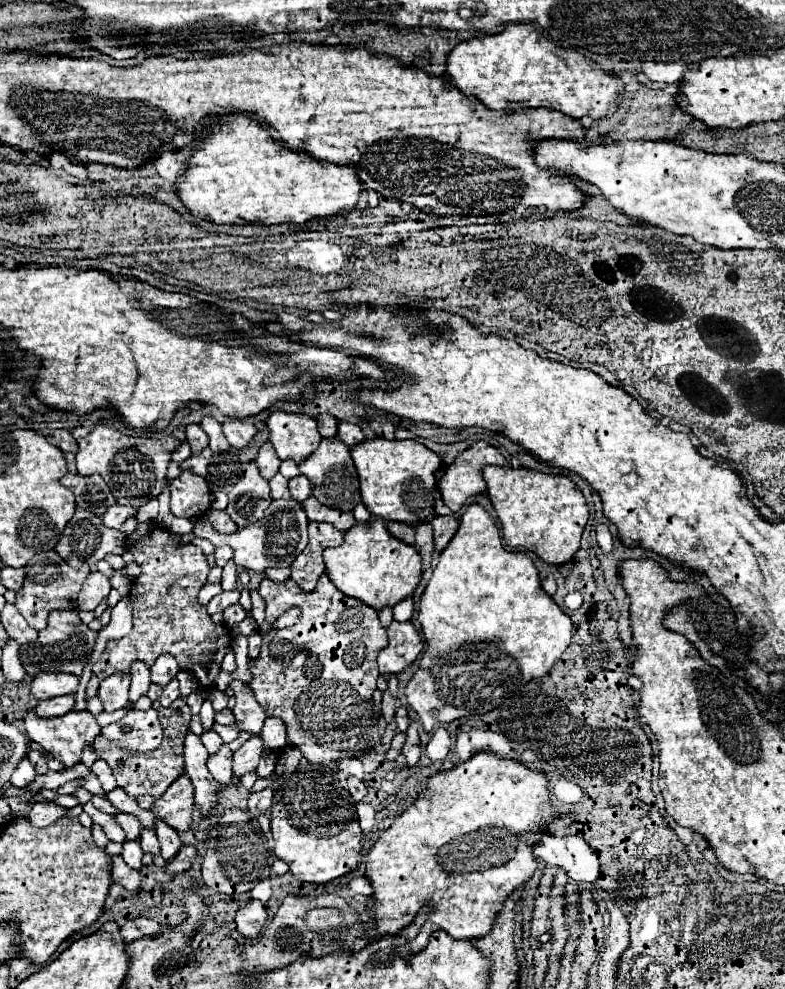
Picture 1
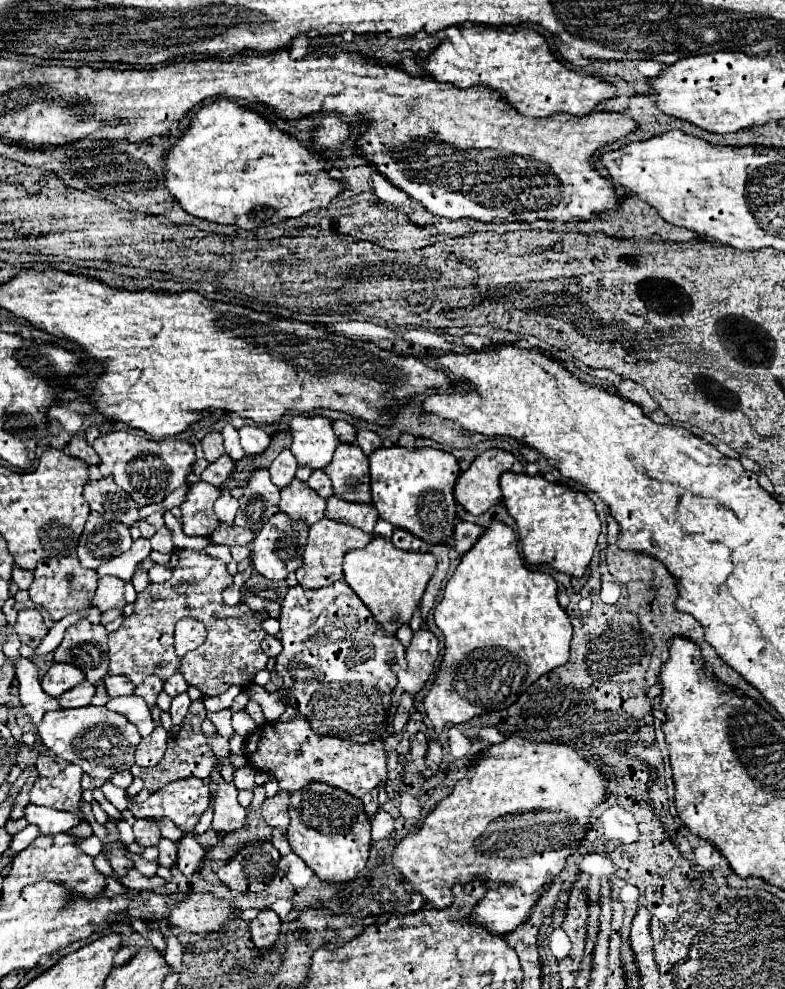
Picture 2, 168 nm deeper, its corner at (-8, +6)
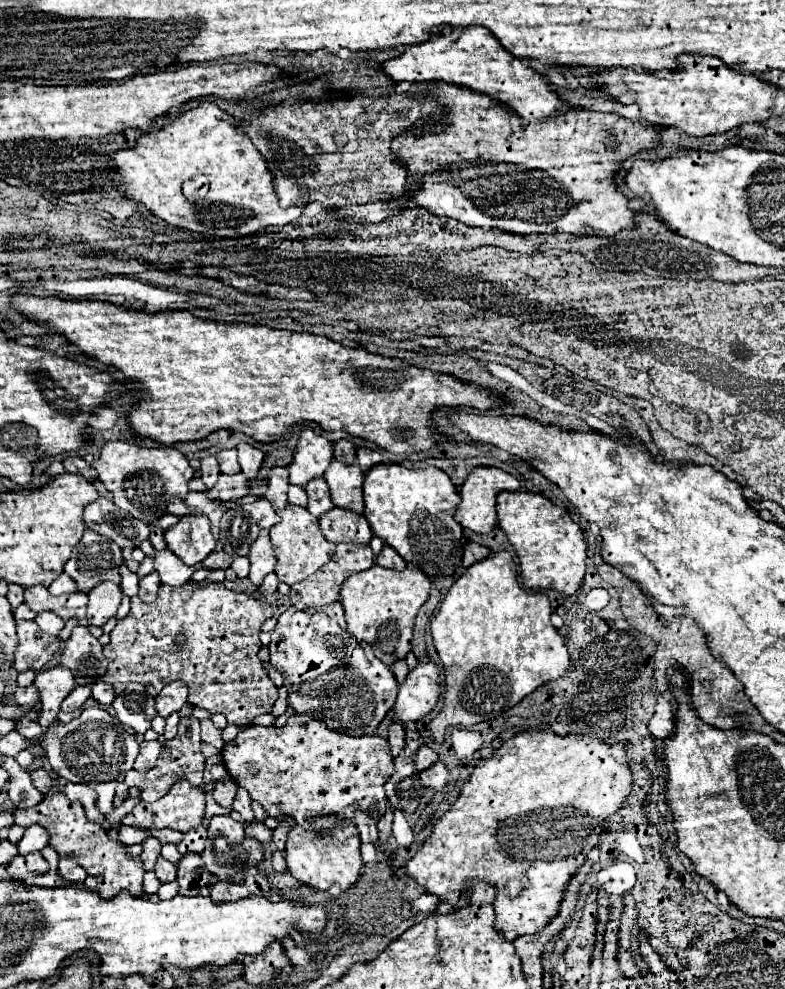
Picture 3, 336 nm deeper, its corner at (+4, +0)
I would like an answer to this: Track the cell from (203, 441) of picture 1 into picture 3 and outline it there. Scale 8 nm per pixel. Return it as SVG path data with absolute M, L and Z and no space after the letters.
M205 457L205 459L201 461L201 481L205 483L207 489L215 487L219 473L221 473L221 471L219 471L219 463L217 463L215 457Z

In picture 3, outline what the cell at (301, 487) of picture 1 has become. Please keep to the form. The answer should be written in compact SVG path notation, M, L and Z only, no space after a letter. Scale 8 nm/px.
M323 477L309 481L307 497L309 497L307 511L311 515L315 515L315 517L323 517L325 513L329 513L335 507L333 501L331 501L331 495L329 495L329 485L327 485L327 481Z

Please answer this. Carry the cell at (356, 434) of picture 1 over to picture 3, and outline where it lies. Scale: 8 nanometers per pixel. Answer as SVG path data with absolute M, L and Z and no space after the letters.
M363 447L363 449L357 449L357 463L359 463L359 467L367 473L371 467L375 467L375 465L379 465L383 459L381 459L381 453L379 451L373 451L373 449L367 449L367 447Z

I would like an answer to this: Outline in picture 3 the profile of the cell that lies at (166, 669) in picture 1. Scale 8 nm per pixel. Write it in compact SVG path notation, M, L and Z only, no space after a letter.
M175 681L163 687L163 691L159 693L159 697L155 699L157 703L157 711L161 717L167 717L175 711L179 711L185 703L187 703L187 685L183 681Z

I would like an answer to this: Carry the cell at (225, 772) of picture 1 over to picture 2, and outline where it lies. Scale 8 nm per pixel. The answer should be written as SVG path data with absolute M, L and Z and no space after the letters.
M239 767L233 773L233 783L237 789L249 789L255 785L255 771L253 767Z

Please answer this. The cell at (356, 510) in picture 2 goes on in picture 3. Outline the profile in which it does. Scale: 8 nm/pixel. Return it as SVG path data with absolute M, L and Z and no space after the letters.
M339 507L329 511L329 515L323 515L319 523L325 539L331 543L369 545L373 537L373 531L363 515L357 515L353 511L345 511Z

